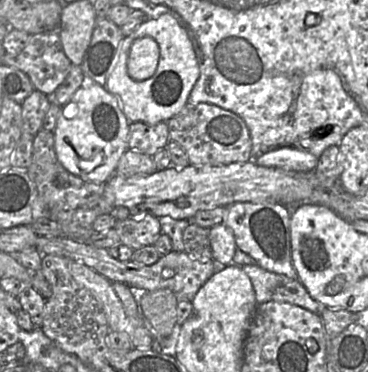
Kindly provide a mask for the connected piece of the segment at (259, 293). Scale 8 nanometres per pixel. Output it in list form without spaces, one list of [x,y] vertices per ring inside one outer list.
[[[257,264],[240,266],[249,276],[258,304],[276,301],[286,302],[315,313],[321,317],[321,305],[306,290],[298,278],[267,271]]]

